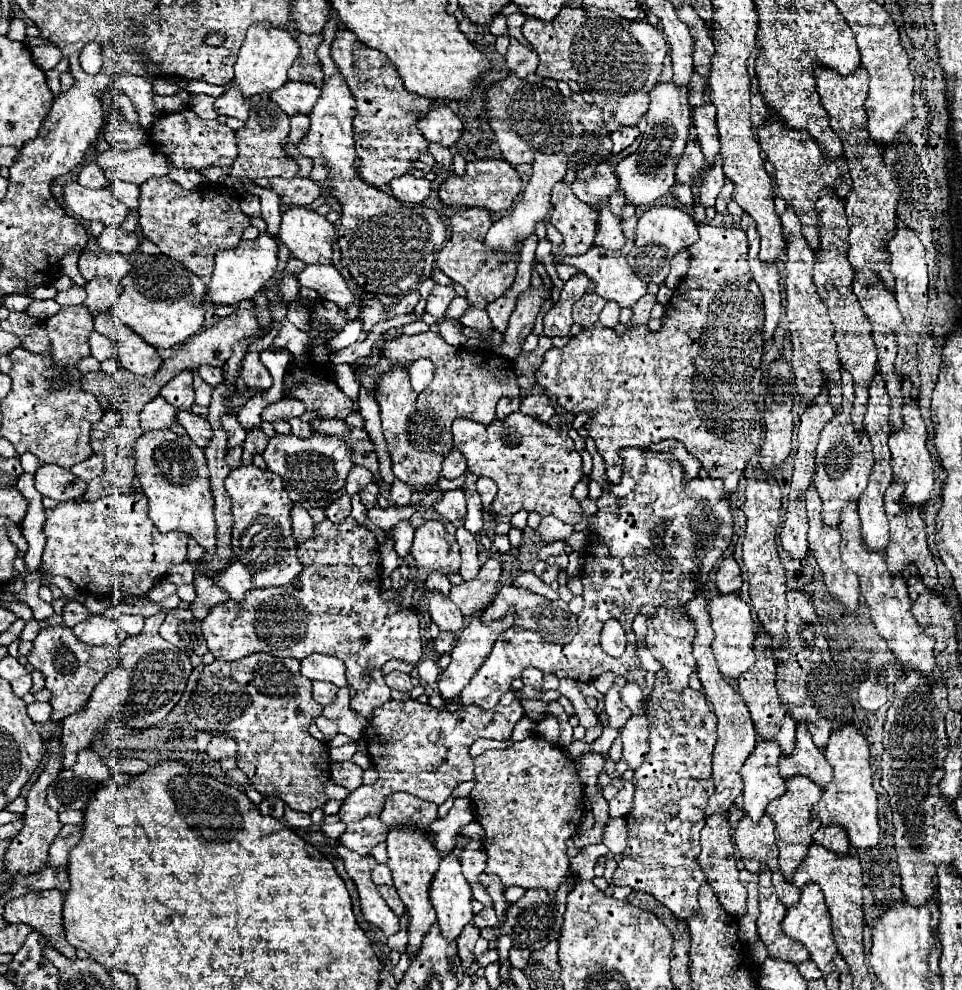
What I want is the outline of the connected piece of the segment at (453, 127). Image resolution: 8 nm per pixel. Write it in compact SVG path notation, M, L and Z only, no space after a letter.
M435 104L425 118L417 122L427 142L437 142L445 148L451 148L461 138L461 120L447 104Z

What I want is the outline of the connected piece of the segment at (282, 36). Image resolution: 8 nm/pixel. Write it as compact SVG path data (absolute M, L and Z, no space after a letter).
M267 22L255 24L247 30L247 36L239 50L233 80L247 98L255 94L271 94L273 90L281 88L287 82L287 72L295 62L295 56L299 56L299 46L285 28L275 28L273 24Z

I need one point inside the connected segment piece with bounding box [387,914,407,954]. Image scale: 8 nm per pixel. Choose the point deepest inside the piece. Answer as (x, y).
(398, 942)

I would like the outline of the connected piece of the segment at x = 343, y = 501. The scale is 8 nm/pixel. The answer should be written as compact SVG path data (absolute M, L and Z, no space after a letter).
M343 494L341 498L337 498L327 510L325 510L327 518L335 524L341 524L349 514L351 514L351 500L347 494Z

